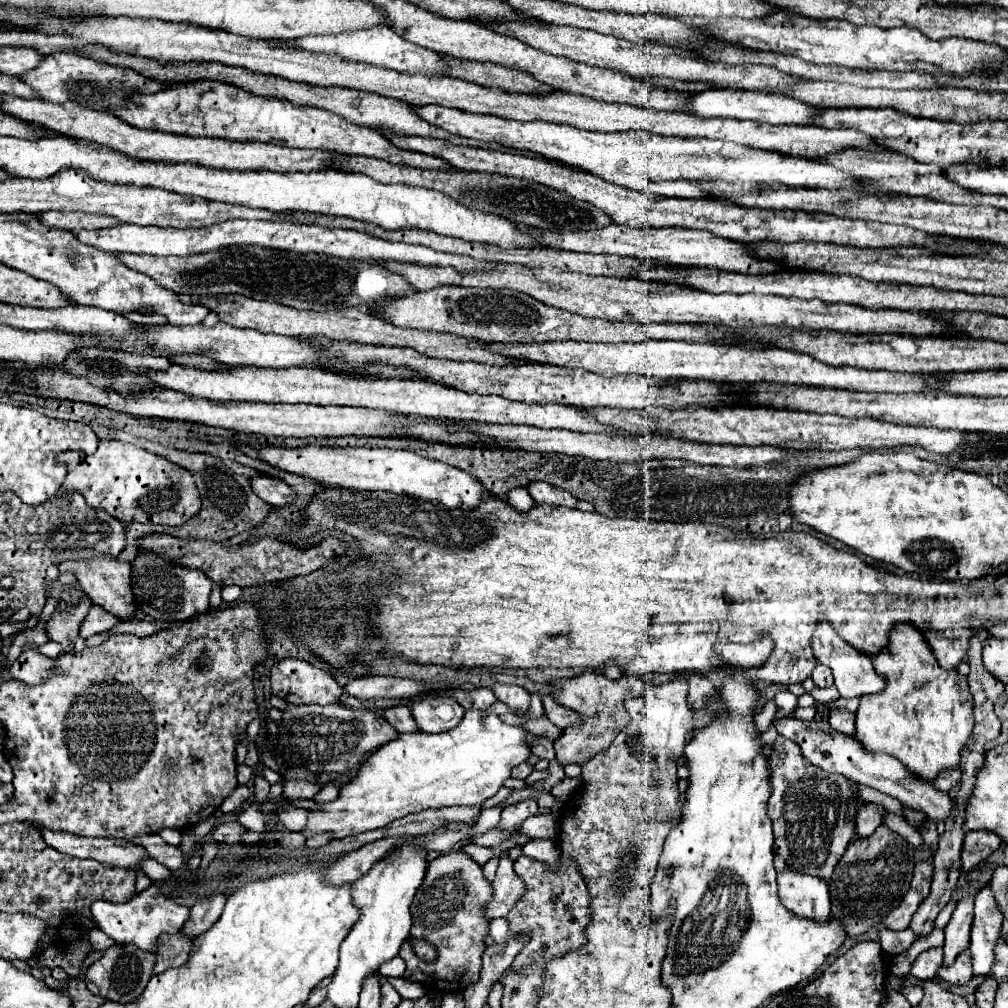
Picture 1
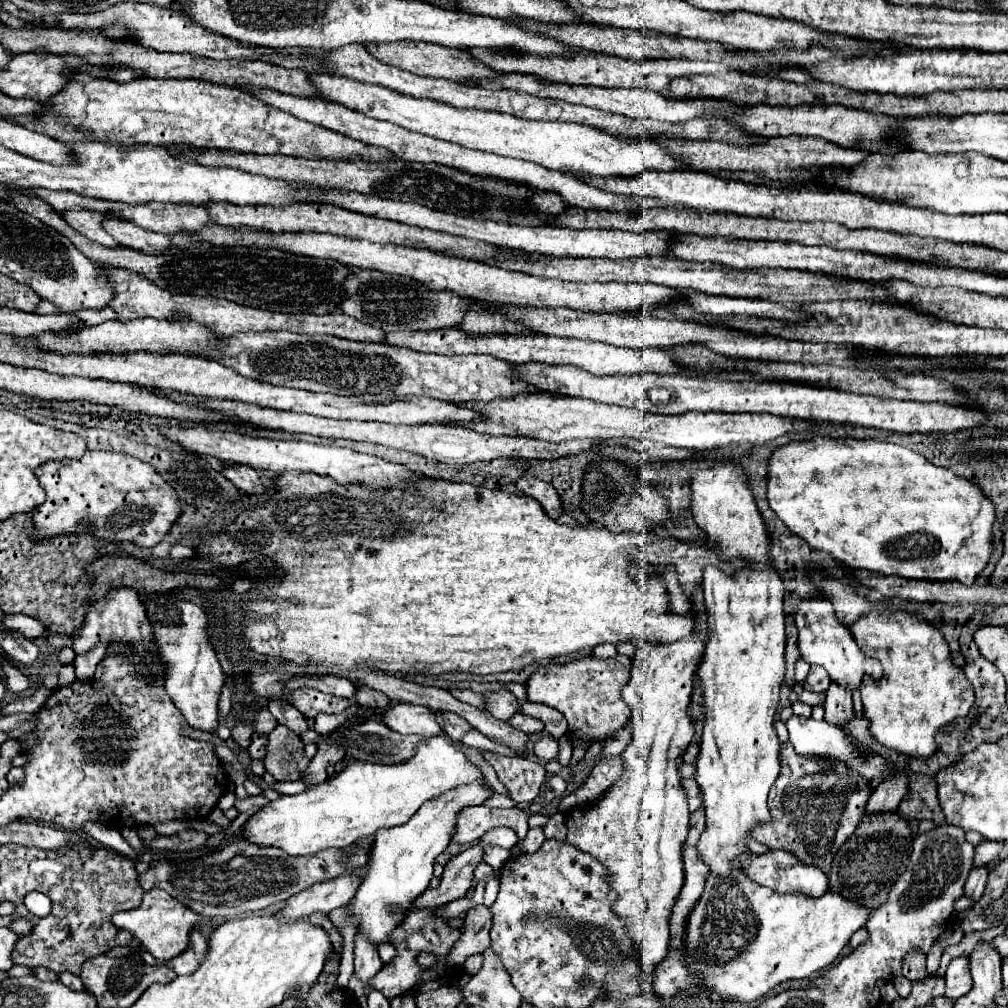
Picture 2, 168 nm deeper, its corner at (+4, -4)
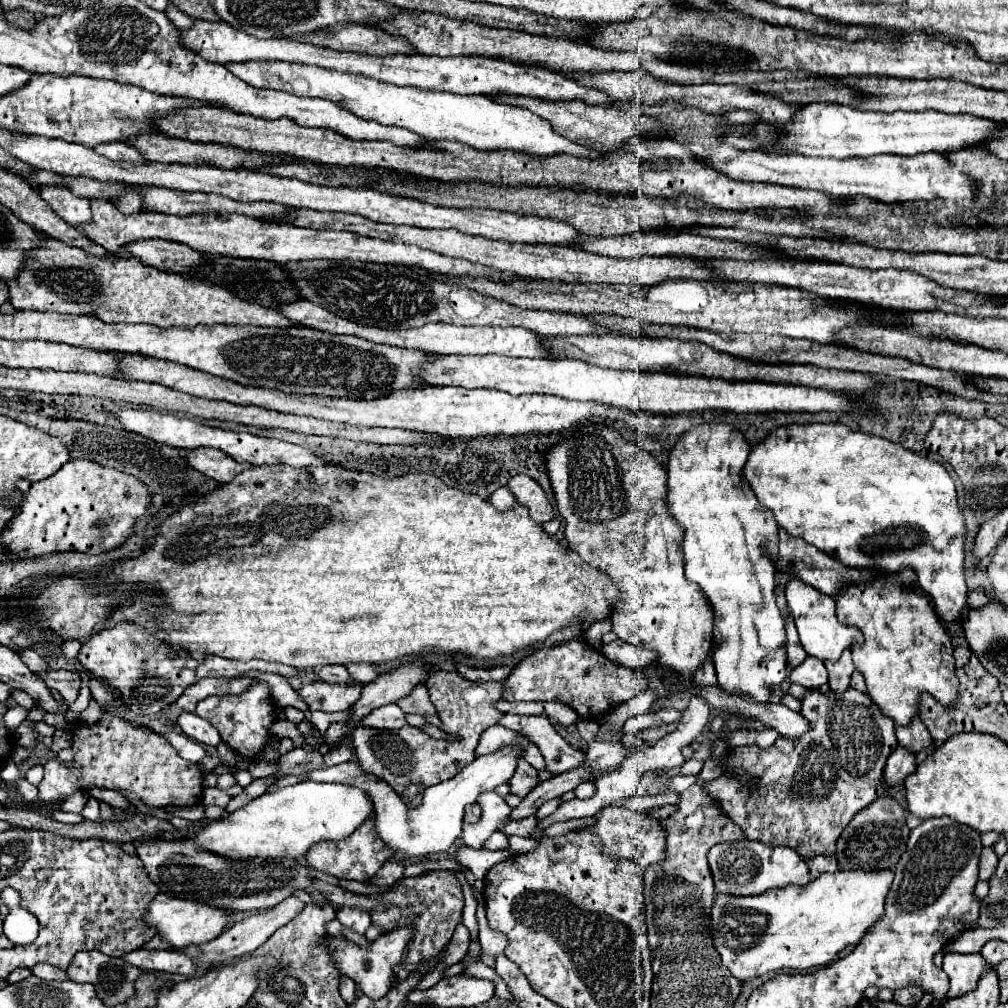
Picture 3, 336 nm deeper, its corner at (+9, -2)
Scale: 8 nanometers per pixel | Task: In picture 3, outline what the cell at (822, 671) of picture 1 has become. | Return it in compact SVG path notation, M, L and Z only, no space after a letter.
M807 657L801 665L791 669L789 681L799 683L807 689L817 689L823 683L827 683L827 669L825 669L823 661L819 661L817 657Z

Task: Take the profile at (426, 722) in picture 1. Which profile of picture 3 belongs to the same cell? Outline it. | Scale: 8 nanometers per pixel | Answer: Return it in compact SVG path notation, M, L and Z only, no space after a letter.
M383 705L375 711L371 711L367 717L363 717L363 727L373 727L373 729L401 729L407 725L405 713L395 705Z

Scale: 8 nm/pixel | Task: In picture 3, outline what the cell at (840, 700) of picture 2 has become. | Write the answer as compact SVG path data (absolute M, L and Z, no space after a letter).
M847 649L847 653L843 653L843 657L839 657L839 661L833 663L825 663L827 671L829 671L829 685L831 691L841 693L843 689L849 687L849 677L855 671L855 665L851 661L851 651Z

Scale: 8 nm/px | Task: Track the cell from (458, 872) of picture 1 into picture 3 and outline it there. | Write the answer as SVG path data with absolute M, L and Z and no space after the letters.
M397 929L393 933L379 935L367 947L361 947L361 945L355 945L353 941L329 935L327 937L327 945L329 945L331 959L335 961L335 967L339 969L339 973L345 975L345 977L349 977L349 979L353 979L355 985L359 985L359 989L361 989L363 995L367 995L371 999L381 999L383 995L389 993L391 983L397 981L397 977L393 973L393 965L397 965L397 963L403 961L405 953L407 953L407 943L409 943L411 935L413 935L411 929Z

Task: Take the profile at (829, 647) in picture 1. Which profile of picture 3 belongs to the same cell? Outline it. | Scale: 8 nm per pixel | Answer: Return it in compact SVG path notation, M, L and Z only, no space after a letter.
M791 579L785 587L785 595L787 595L787 605L789 611L795 619L797 631L799 631L799 639L803 649L807 651L807 655L819 657L823 661L837 661L839 655L849 649L855 641L861 643L863 635L859 633L859 629L855 629L853 625L843 625L839 623L839 619L835 617L835 599L829 595L823 595L821 591L817 591L815 587L799 581L799 579Z

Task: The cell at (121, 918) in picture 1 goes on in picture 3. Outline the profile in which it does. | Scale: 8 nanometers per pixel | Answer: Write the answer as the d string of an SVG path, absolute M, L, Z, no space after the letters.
M159 893L151 905L149 905L149 913L145 915L147 925L155 927L159 931L159 935L163 939L167 939L175 949L185 947L185 945L197 945L197 943L205 943L211 941L215 937L219 937L219 933L225 933L229 927L229 919L231 913L223 913L223 909L215 909L213 905L203 905L199 901L183 901L183 899L175 899L169 897L165 893Z

